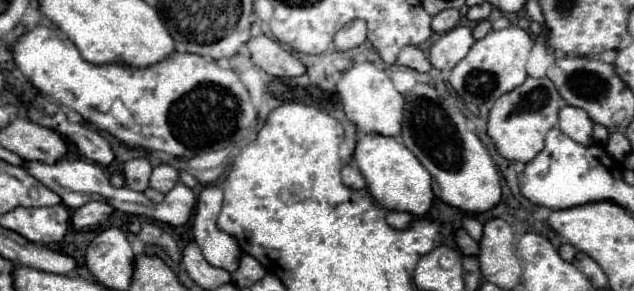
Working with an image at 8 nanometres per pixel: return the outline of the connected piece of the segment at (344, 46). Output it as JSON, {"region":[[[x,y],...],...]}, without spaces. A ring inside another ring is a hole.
{"region":[[[350,21],[334,35],[334,49],[336,51],[350,51],[366,41],[366,23],[364,21]]]}

